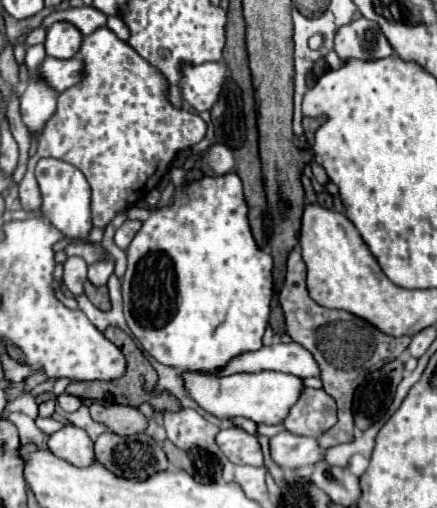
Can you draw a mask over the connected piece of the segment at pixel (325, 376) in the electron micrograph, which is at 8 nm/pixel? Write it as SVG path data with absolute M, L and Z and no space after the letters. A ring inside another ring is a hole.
M287 275L285 285L279 293L281 307L285 311L287 321L287 333L295 343L301 343L305 349L309 349L315 357L315 361L321 365L321 381L323 389L337 401L339 407L339 421L333 425L327 433L319 437L319 445L323 449L329 449L339 443L351 443L355 425L353 425L353 393L363 383L363 379L375 371L381 369L387 361L397 359L411 343L411 337L391 337L381 333L377 327L373 327L369 321L349 313L349 311L337 311L337 309L325 309L317 305L305 287L305 275Z

